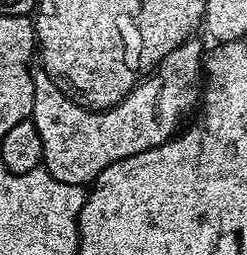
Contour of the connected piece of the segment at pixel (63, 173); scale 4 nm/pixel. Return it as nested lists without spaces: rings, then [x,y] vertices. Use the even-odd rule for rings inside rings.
[[[195,41],[182,43],[178,51],[169,53],[169,57],[163,59],[154,73],[140,79],[139,84],[117,106],[106,109],[92,109],[75,102],[42,69],[36,70],[33,75],[35,88],[30,120],[37,125],[37,133],[41,133],[42,166],[53,177],[57,177],[57,181],[87,185],[105,169],[109,169],[109,165],[169,141],[180,130],[184,122],[183,115],[190,116],[200,102],[201,88],[205,83],[204,55],[205,51]]]

